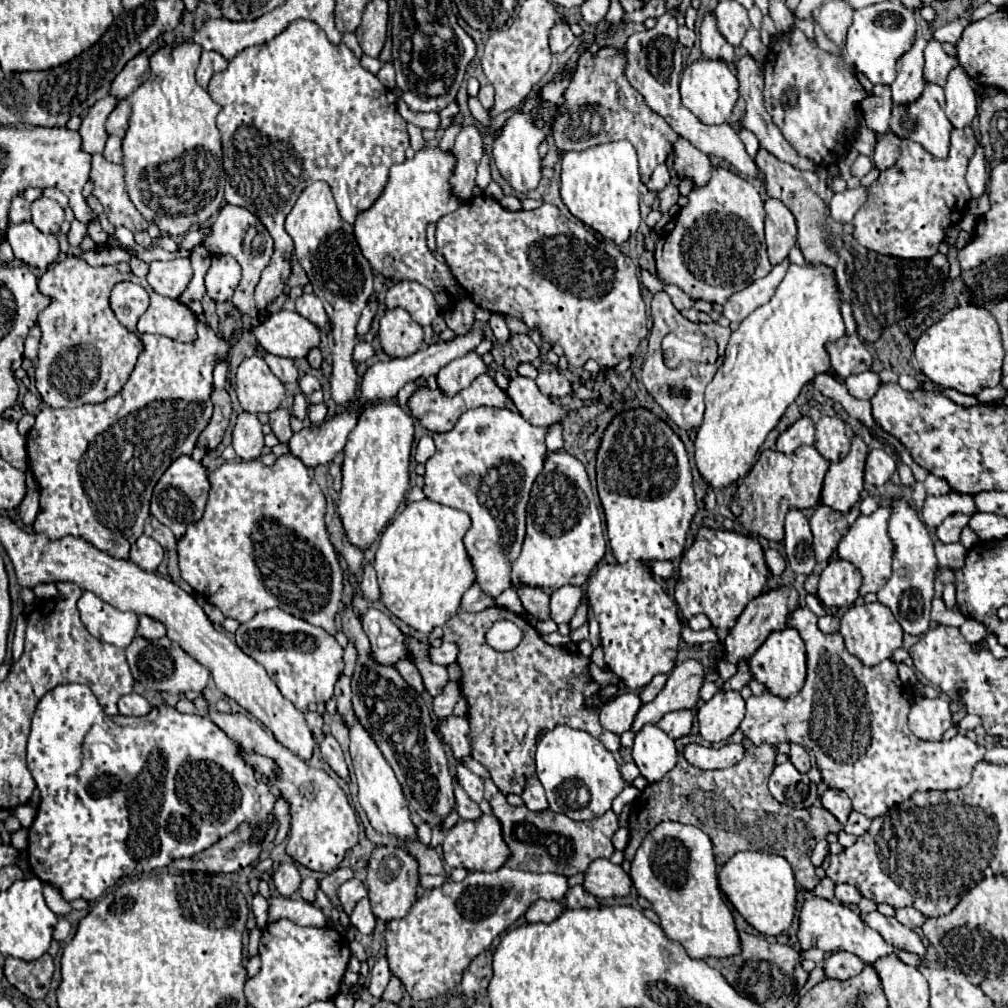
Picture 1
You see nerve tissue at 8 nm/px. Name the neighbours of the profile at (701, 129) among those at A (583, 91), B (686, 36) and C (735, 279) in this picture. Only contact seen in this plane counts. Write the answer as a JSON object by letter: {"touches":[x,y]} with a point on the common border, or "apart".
{"A":{"touches":[645,98]},"B":{"touches":[678,39]},"C":{"touches":[739,173]}}

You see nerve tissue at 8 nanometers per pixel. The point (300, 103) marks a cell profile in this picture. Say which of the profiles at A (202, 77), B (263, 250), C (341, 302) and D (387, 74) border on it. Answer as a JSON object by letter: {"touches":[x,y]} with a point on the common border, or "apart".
{"A":{"touches":[217,73]},"B":{"touches":[270,259]},"C":{"touches":[295,203]},"D":{"touches":[383,83]}}

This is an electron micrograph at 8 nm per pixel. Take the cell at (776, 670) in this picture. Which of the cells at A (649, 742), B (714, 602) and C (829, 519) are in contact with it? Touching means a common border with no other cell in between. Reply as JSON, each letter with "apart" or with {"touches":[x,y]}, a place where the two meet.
{"A":"apart","B":"apart","C":"apart"}

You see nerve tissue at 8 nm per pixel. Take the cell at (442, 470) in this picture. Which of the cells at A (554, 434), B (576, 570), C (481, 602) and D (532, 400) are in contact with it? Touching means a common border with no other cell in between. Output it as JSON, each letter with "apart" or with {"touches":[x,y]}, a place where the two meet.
{"A":{"touches":[544,439]},"B":{"touches":[526,507]},"C":{"touches":[483,591]},"D":{"touches":[529,421]}}

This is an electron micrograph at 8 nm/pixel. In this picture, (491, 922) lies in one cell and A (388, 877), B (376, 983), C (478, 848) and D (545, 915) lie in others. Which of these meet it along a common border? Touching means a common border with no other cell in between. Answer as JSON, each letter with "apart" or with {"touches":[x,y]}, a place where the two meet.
{"A":{"touches":[404,915]},"B":{"touches":[388,965]},"C":{"touches":[489,871]},"D":{"touches":[540,899]}}

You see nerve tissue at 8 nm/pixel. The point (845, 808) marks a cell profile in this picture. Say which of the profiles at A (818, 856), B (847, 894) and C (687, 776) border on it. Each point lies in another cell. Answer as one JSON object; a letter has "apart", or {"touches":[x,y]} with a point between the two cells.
{"A":"apart","B":"apart","C":{"touches":[831,813]}}

